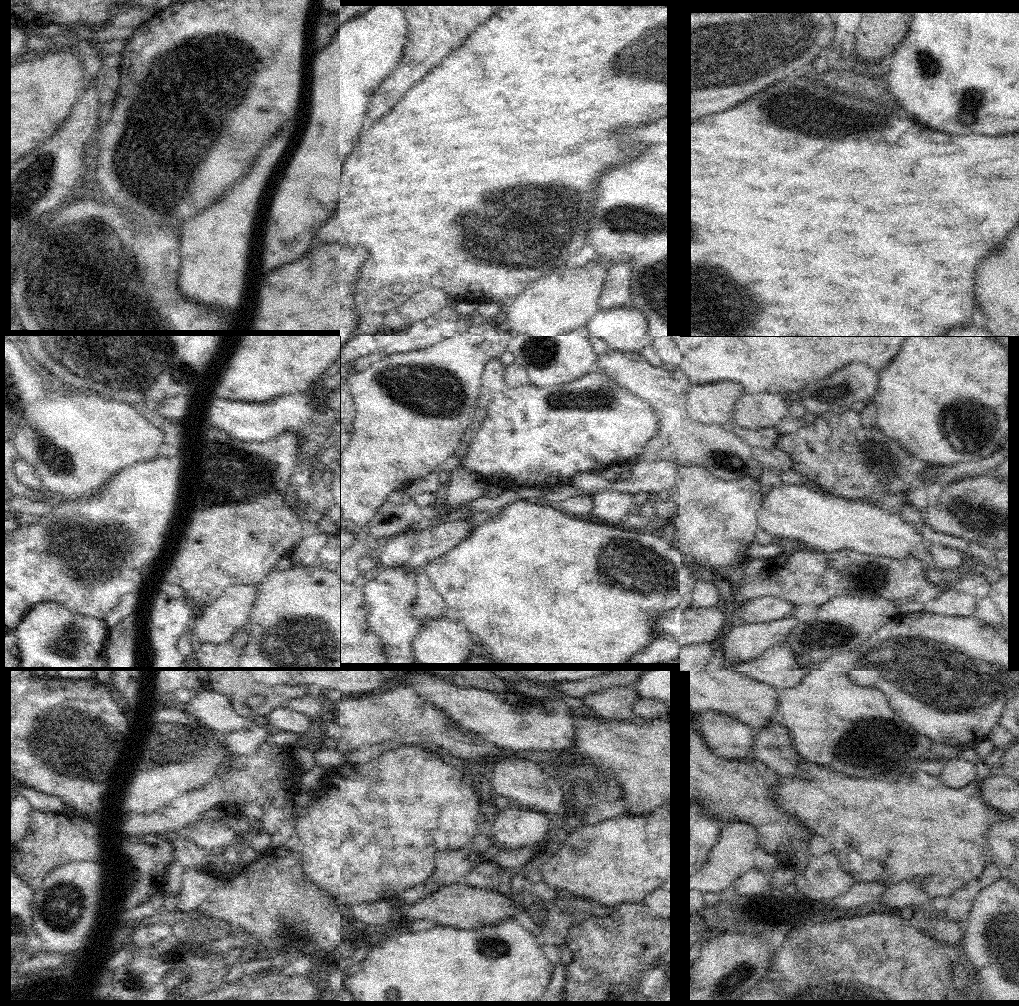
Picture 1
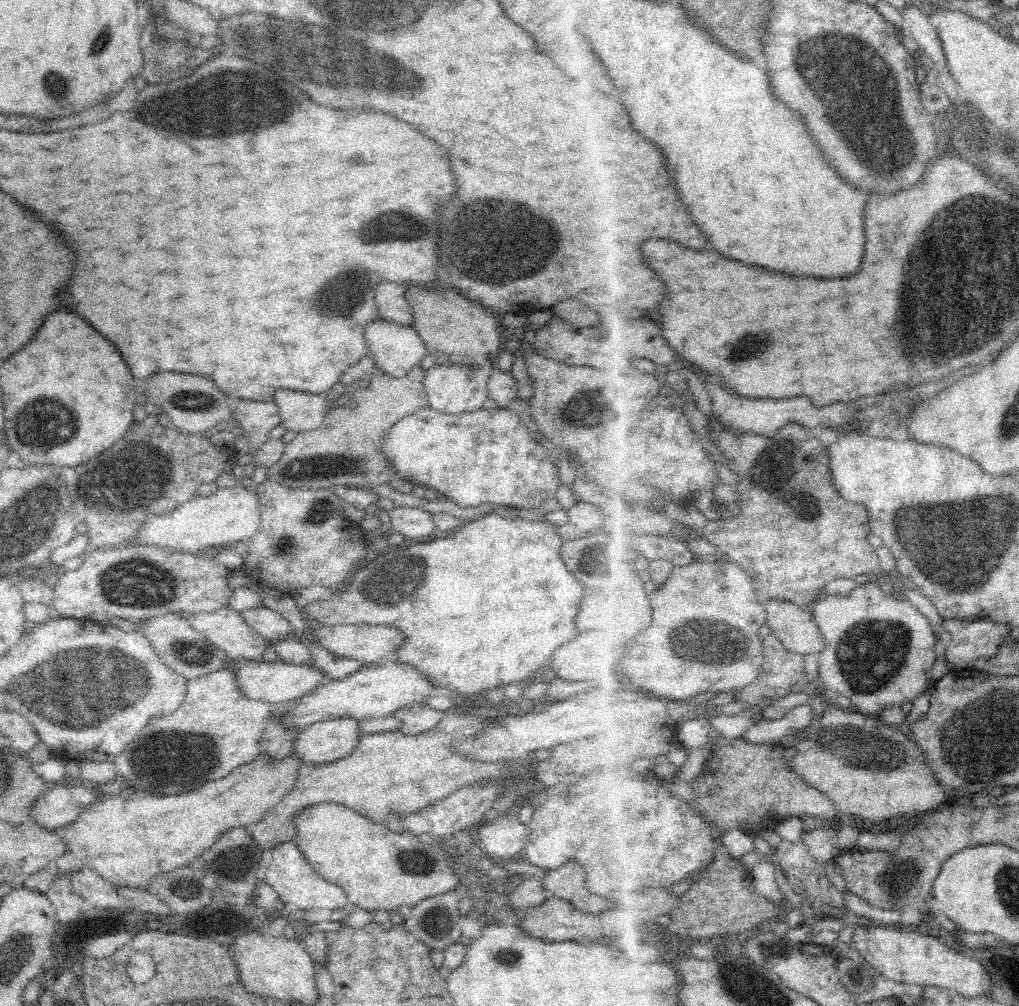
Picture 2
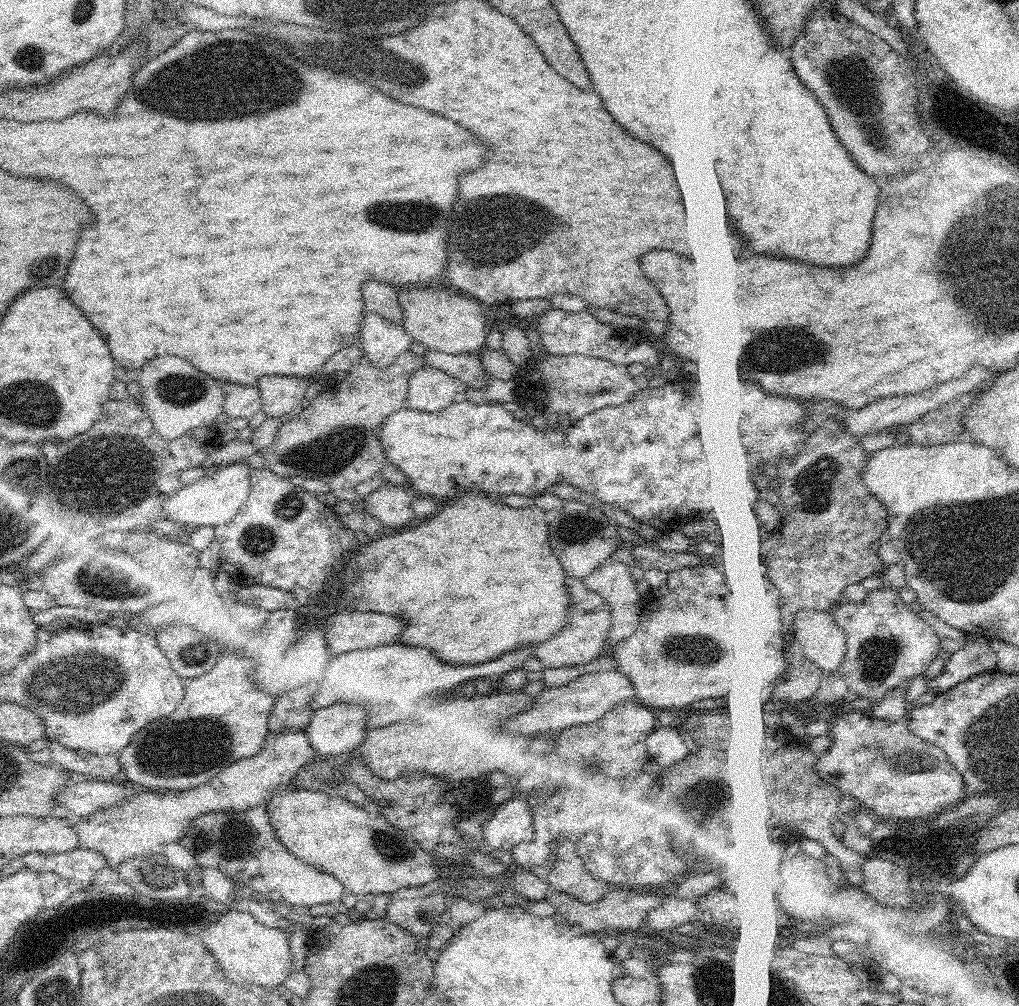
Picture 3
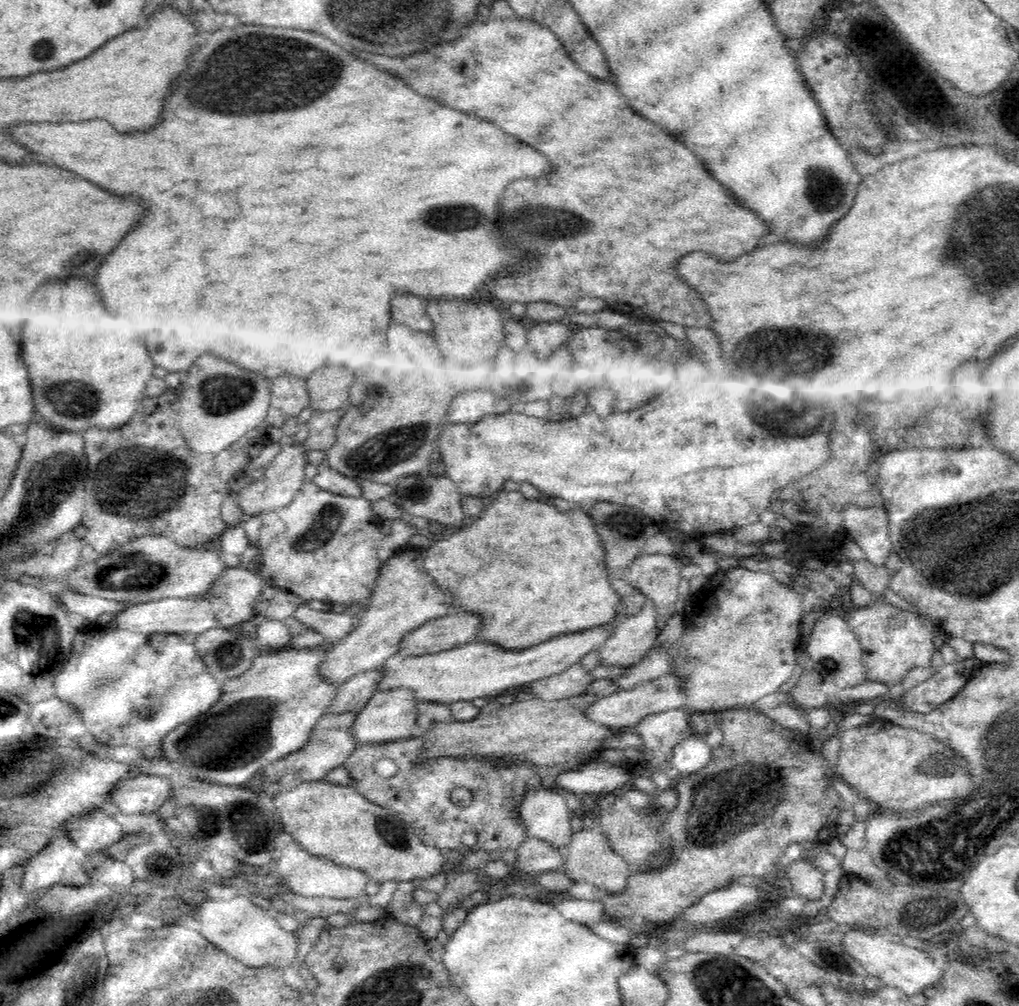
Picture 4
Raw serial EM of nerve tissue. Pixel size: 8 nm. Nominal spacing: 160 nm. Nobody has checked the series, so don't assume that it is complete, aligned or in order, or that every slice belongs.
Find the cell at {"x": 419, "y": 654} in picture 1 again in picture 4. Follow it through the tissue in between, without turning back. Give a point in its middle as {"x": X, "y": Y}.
{"x": 631, "y": 644}

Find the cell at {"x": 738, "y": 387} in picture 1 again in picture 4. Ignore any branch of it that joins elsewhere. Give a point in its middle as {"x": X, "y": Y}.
{"x": 330, "y": 389}

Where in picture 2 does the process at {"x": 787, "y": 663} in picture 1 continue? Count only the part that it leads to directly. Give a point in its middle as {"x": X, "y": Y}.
{"x": 276, "y": 683}

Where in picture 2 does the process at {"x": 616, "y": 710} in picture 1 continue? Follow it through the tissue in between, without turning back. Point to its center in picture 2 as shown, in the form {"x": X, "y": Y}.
{"x": 419, "y": 718}

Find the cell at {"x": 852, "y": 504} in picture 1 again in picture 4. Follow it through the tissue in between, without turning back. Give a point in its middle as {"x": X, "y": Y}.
{"x": 283, "y": 478}

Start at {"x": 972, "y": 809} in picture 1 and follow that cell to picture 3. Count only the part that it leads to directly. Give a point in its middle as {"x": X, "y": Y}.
{"x": 143, "y": 829}

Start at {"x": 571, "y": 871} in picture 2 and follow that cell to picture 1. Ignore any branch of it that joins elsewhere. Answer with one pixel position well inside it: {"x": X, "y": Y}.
{"x": 449, "y": 865}

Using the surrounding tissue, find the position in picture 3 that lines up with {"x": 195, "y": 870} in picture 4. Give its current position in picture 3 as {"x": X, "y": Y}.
{"x": 176, "y": 873}

